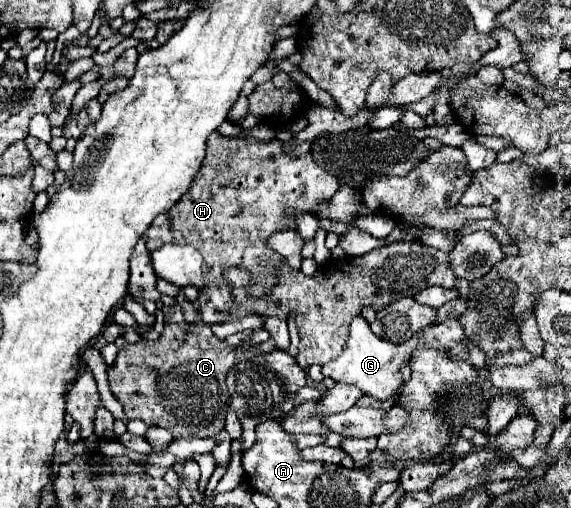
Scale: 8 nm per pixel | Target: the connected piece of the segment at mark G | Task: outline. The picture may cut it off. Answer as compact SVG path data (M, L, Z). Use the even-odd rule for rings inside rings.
M356 314L356 318L352 318L350 322L350 336L344 346L344 352L338 358L324 364L322 374L342 384L354 384L364 394L374 396L378 400L386 400L390 396L398 398L402 392L402 376L398 374L398 370L408 364L414 348L416 348L416 336L410 342L396 346L388 340L374 336L368 322L362 318L362 314Z

